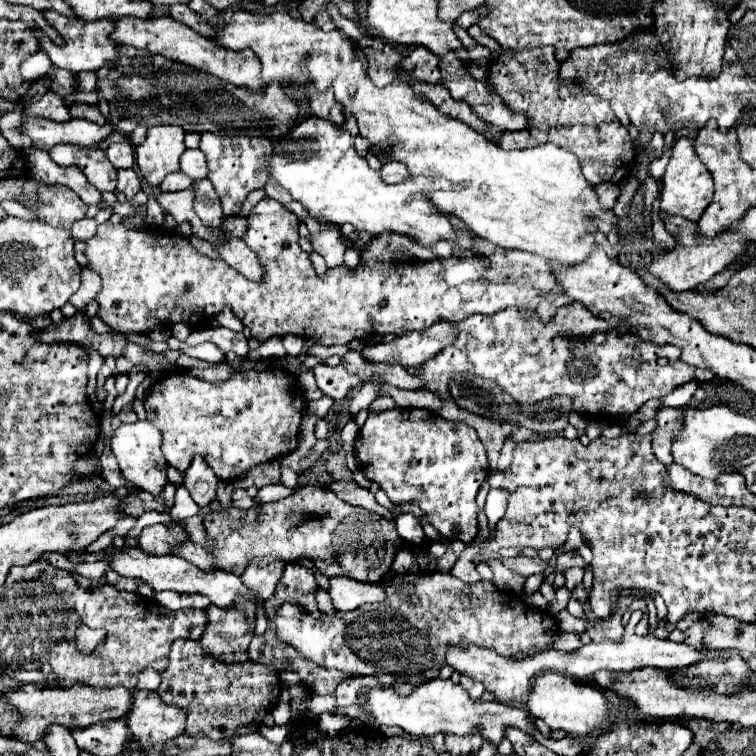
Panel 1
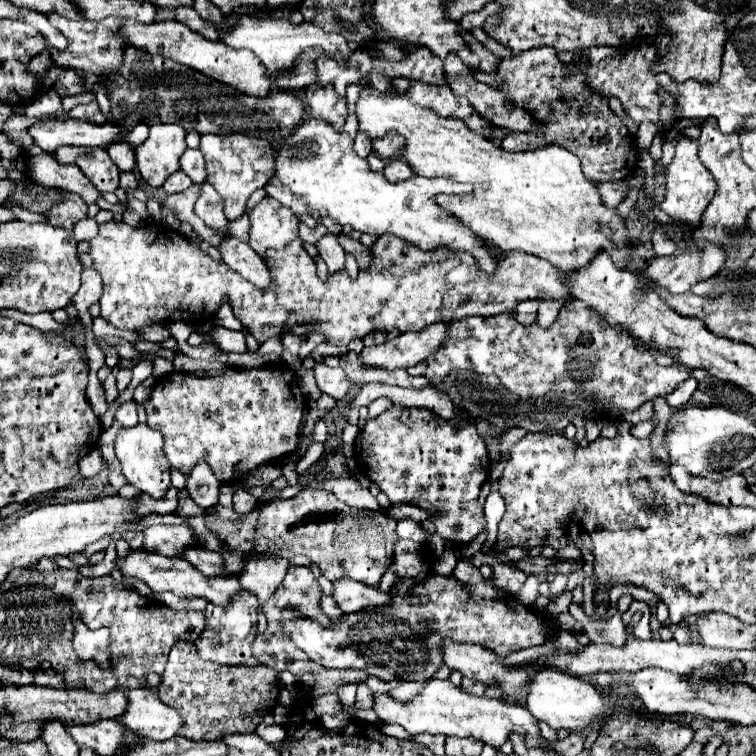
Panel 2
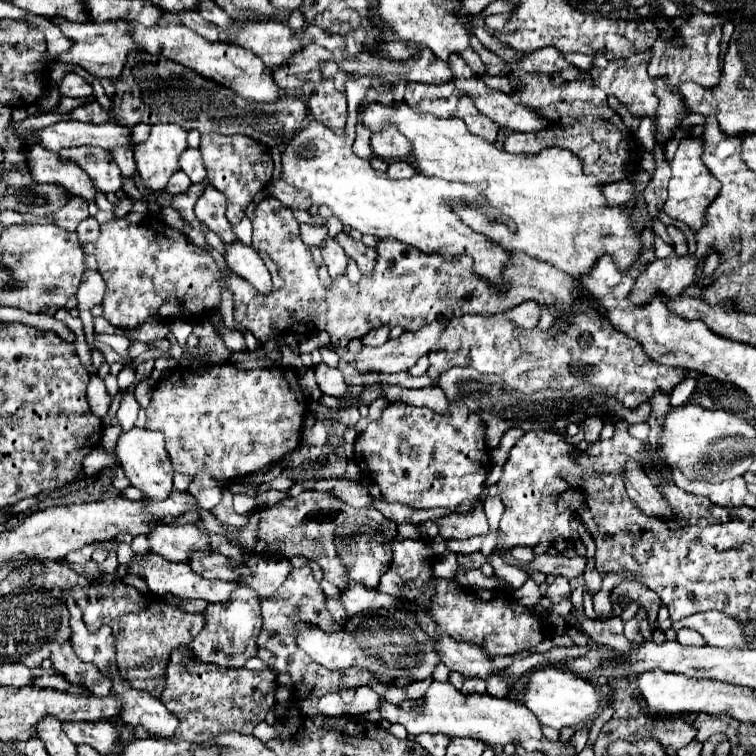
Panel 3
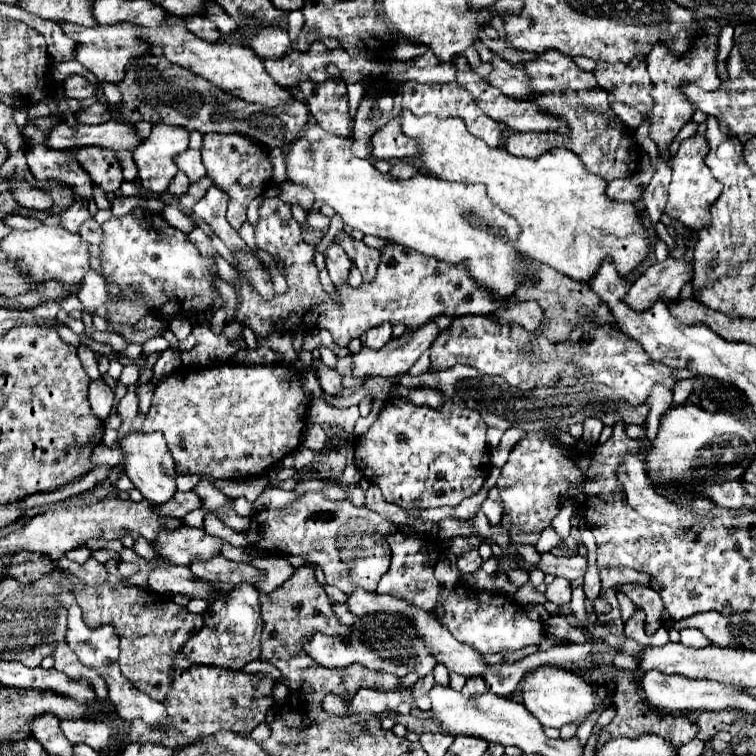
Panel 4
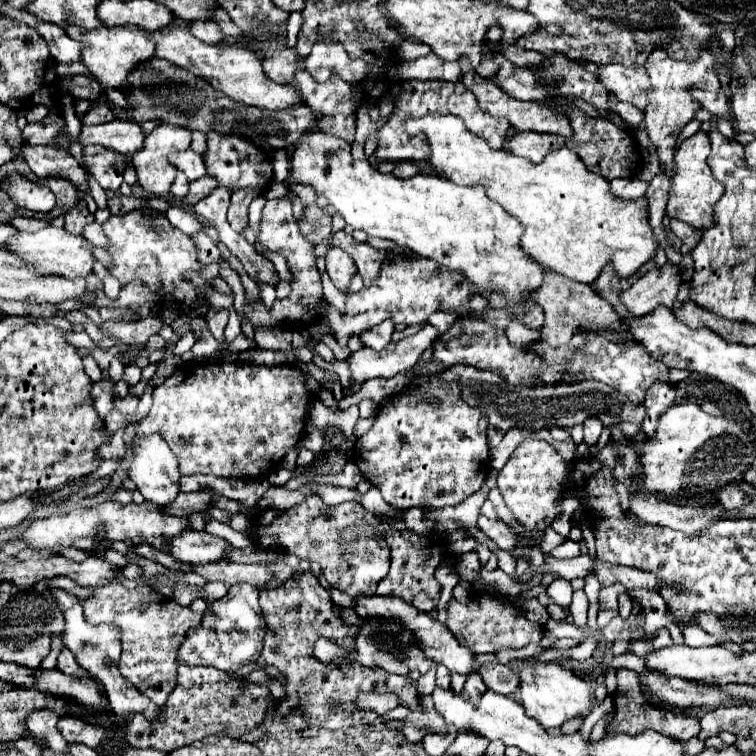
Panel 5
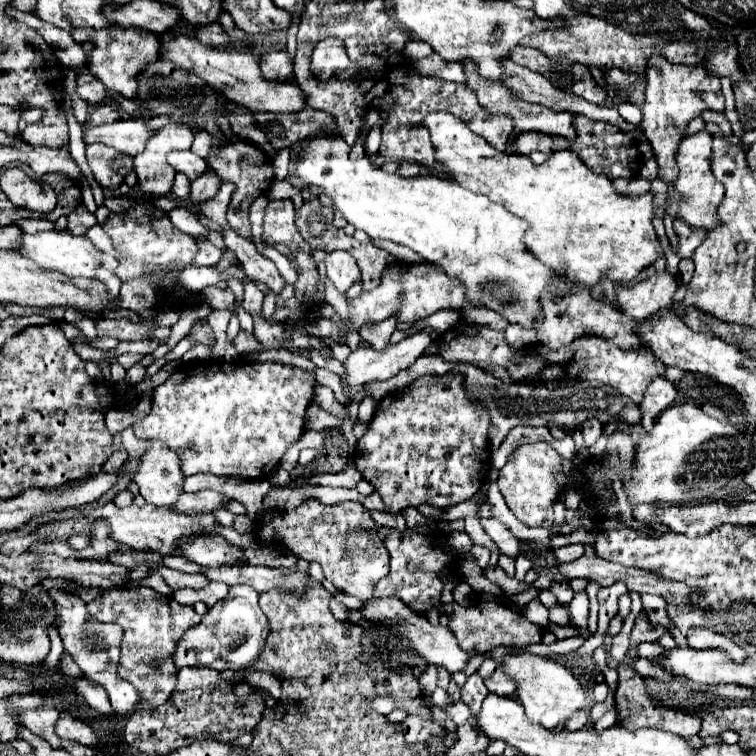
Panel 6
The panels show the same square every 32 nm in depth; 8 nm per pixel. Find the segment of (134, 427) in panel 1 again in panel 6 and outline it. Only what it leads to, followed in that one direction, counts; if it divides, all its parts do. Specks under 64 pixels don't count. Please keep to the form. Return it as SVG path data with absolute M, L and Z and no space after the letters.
M148 440L148 446L148 452L138 462L134 482L148 504L174 506L184 486L180 458L164 442Z

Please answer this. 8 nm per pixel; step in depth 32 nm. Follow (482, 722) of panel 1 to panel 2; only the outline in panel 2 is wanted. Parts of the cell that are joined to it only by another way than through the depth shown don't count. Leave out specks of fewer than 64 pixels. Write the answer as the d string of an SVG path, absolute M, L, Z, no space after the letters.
M430 680L428 686L408 702L400 702L390 698L388 694L374 696L374 710L380 716L380 724L400 724L412 736L428 732L428 734L444 734L444 736L472 736L482 742L500 748L510 734L522 734L526 748L550 748L550 744L540 736L538 720L528 714L528 710L514 702L494 700L486 696L466 694L462 688L454 686L450 680Z

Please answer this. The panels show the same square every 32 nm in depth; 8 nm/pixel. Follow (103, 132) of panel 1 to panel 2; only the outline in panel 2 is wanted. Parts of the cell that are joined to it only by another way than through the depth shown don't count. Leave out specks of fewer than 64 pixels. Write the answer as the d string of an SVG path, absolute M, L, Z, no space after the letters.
M54 120L44 122L40 126L32 126L30 136L34 144L38 144L46 152L56 152L60 146L98 146L108 148L118 142L126 142L120 126L106 122L106 124L92 124L82 120Z

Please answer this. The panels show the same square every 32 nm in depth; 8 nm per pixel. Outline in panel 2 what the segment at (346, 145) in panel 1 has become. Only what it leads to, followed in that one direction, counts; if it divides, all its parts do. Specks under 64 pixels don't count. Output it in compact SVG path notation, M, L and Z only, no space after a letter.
M322 120L302 124L292 136L296 138L282 148L282 154L276 160L276 178L296 196L302 196L310 210L328 208L330 216L340 224L348 224L354 230L372 236L394 234L422 250L444 246L452 252L470 252L482 272L496 272L496 264L504 254L486 248L484 238L460 224L454 214L436 202L438 194L468 194L474 192L472 186L424 176L412 176L404 182L388 182L382 172L370 170L368 160L354 154L352 138L346 132L334 132L334 128Z

